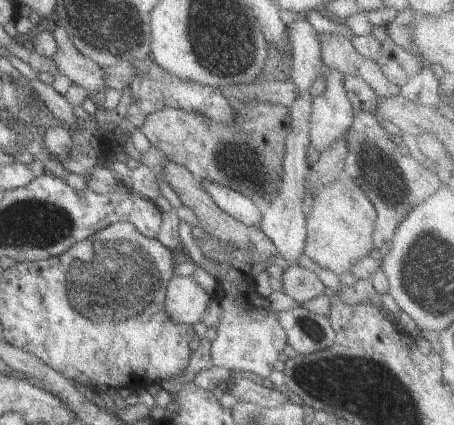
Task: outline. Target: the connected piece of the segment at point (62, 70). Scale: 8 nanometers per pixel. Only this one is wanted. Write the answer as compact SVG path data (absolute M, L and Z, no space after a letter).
M55 27L51 33L55 39L55 53L51 55L55 73L85 89L89 96L96 95L101 89L105 90L107 85L103 79L103 71L95 62L75 50L63 27Z

